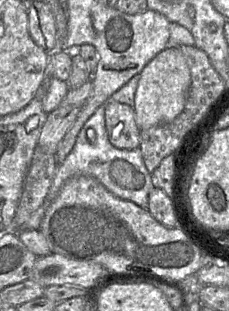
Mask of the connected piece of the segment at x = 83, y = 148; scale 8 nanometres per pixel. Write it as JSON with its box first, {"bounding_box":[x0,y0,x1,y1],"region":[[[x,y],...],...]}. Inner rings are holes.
{"bounding_box":[24,105,154,230],"region":[[[104,105],[100,106],[84,123],[83,127],[78,133],[76,142],[71,152],[68,154],[66,159],[57,166],[52,184],[42,206],[34,211],[28,220],[25,221],[24,230],[39,230],[46,210],[56,199],[65,181],[74,175],[91,176],[98,180],[115,196],[123,200],[131,201],[142,209],[148,209],[148,195],[152,188],[154,188],[151,181],[151,174],[145,167],[139,148],[122,150],[115,148],[109,142],[105,126]],[[89,129],[95,131],[96,137],[94,142],[90,142],[87,138],[87,131]]]}

